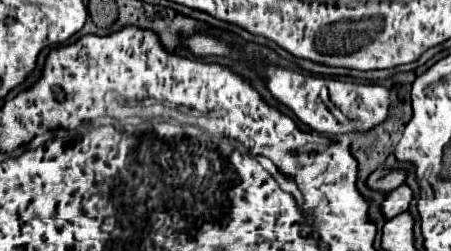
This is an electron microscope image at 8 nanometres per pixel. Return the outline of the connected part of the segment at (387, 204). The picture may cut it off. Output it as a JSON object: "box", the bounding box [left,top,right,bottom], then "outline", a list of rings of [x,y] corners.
{"box":[381,183,413,219],"outline":[[[403,183],[401,187],[393,189],[393,191],[387,195],[387,199],[385,199],[383,205],[381,205],[381,211],[385,213],[387,219],[393,219],[395,215],[399,215],[399,213],[403,213],[403,211],[409,209],[411,199],[413,199],[413,191],[411,191],[411,187],[409,187],[407,183]]]}

